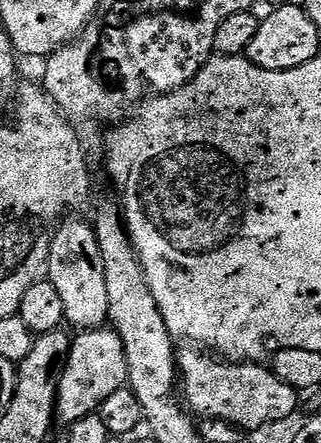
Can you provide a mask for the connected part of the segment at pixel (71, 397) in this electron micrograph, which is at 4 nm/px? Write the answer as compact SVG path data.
M113 329L83 330L77 336L79 338L75 337L71 341L70 352L65 355L64 365L60 370L56 403L56 418L59 423L71 424L95 413L104 399L112 396L112 392L123 389L128 382L124 344Z

